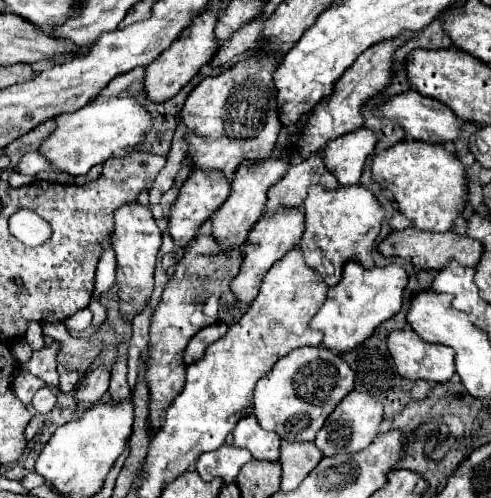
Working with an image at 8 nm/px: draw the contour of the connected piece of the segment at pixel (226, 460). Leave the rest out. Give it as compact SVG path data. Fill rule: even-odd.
M222 444L212 452L204 452L198 458L196 470L200 472L202 480L222 478L224 482L234 482L240 468L252 460L252 454L246 448L236 448L232 444Z

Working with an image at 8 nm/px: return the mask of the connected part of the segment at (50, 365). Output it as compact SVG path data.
M54 342L50 348L42 348L40 352L34 352L32 358L22 364L22 368L32 372L34 376L56 384L58 382L58 374L56 374L56 352L58 352L58 344Z

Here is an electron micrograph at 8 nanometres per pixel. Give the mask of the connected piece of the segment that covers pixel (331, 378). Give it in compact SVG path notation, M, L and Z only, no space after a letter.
M302 346L292 350L288 356L280 358L276 366L272 366L272 370L260 378L254 390L254 414L262 428L278 432L282 440L290 440L290 442L314 440L316 432L324 426L324 420L330 416L336 404L352 390L354 390L354 372L340 354L326 350L322 346Z

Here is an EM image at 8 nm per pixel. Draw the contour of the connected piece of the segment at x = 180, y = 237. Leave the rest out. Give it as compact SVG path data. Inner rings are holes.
M192 170L190 176L184 180L180 194L170 210L170 224L168 224L168 232L172 234L176 246L186 248L188 242L198 234L198 228L224 204L224 200L230 196L232 186L228 182L228 178L218 172L218 170Z

